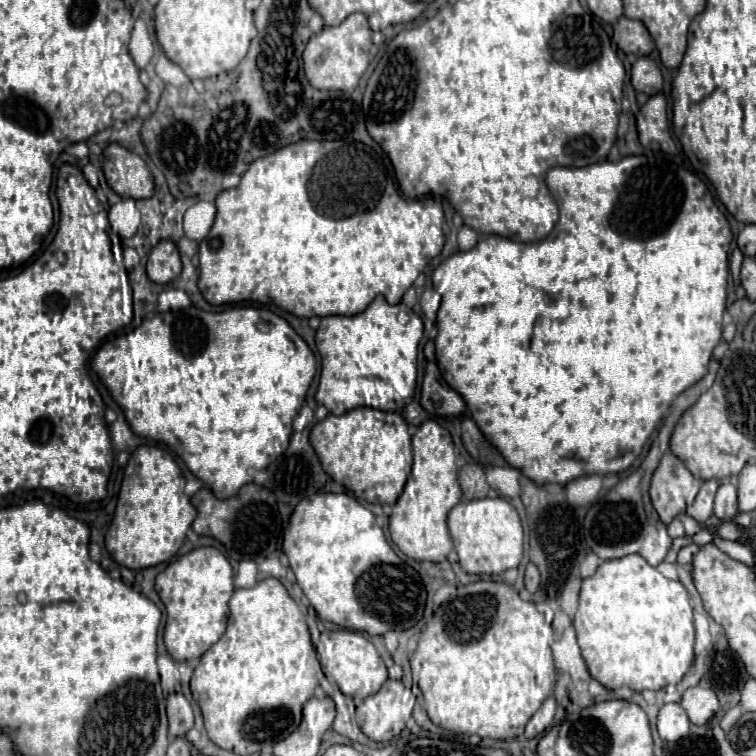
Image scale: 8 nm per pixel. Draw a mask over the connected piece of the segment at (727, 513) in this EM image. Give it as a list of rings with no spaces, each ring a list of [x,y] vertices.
[[[732,482],[720,484],[716,492],[716,502],[714,502],[714,514],[720,520],[732,520],[738,514],[738,500],[736,500],[736,486]]]

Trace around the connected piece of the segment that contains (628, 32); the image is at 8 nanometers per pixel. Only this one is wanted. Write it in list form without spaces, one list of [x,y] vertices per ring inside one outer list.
[[[622,16],[614,24],[614,40],[618,48],[626,54],[636,54],[636,56],[646,56],[654,50],[654,42],[650,38],[648,28],[640,20],[632,20]]]

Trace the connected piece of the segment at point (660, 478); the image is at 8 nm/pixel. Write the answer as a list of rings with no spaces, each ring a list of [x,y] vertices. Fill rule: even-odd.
[[[664,454],[650,480],[650,498],[664,524],[670,524],[676,514],[684,512],[700,490],[700,480],[694,478],[684,462],[674,454]]]

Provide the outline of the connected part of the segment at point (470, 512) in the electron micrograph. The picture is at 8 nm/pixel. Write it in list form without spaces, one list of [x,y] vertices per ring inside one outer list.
[[[480,498],[460,502],[448,514],[448,530],[458,552],[458,562],[468,574],[500,574],[522,560],[524,530],[516,508],[504,498]]]

